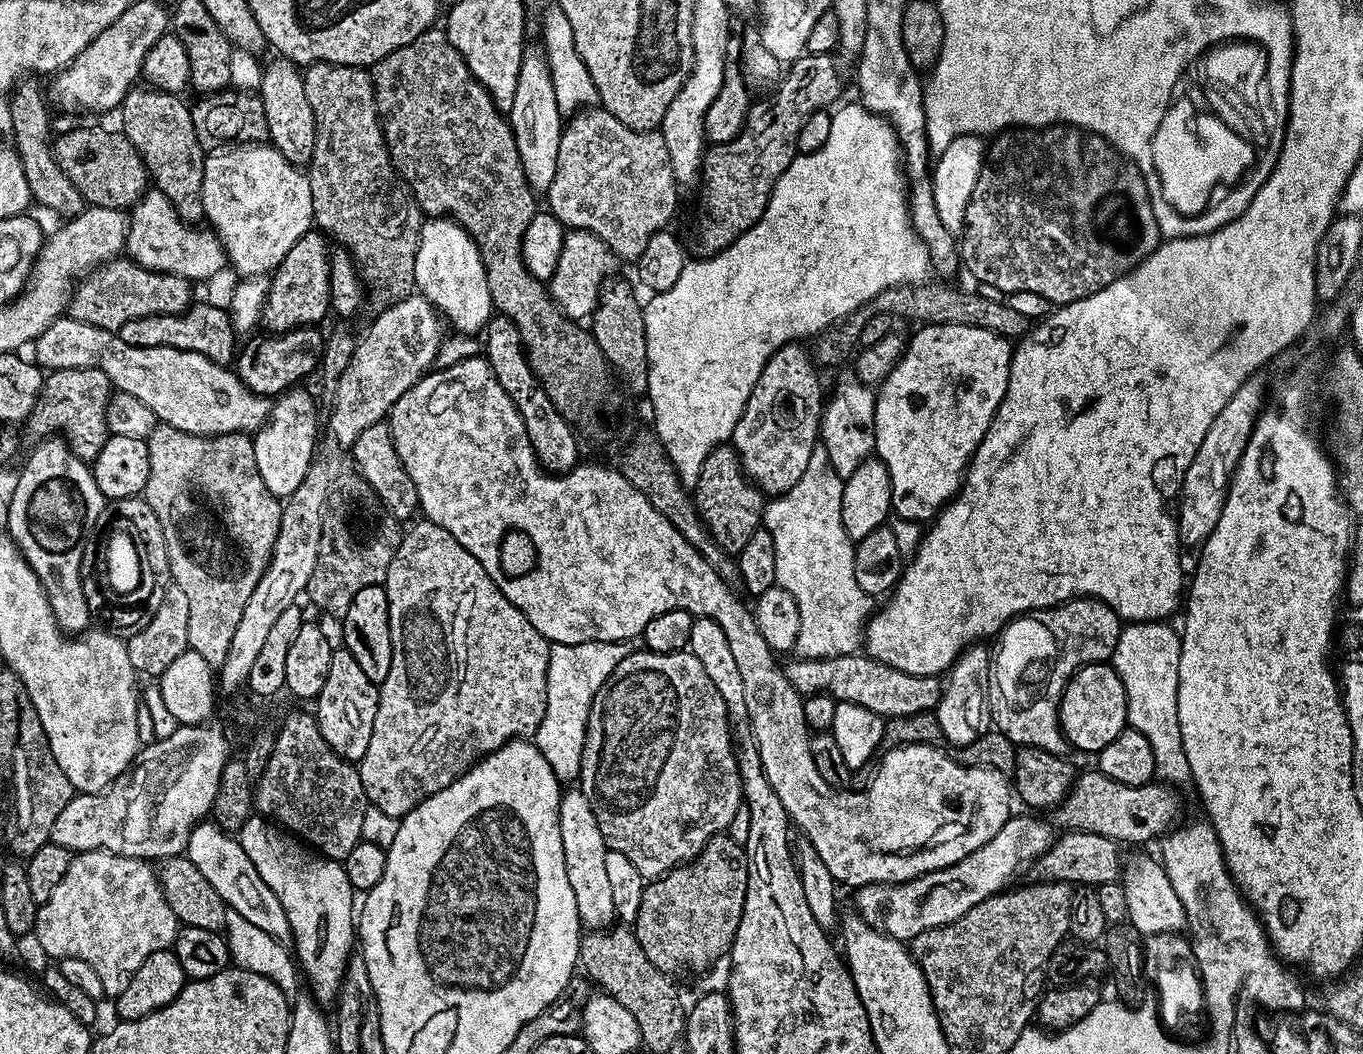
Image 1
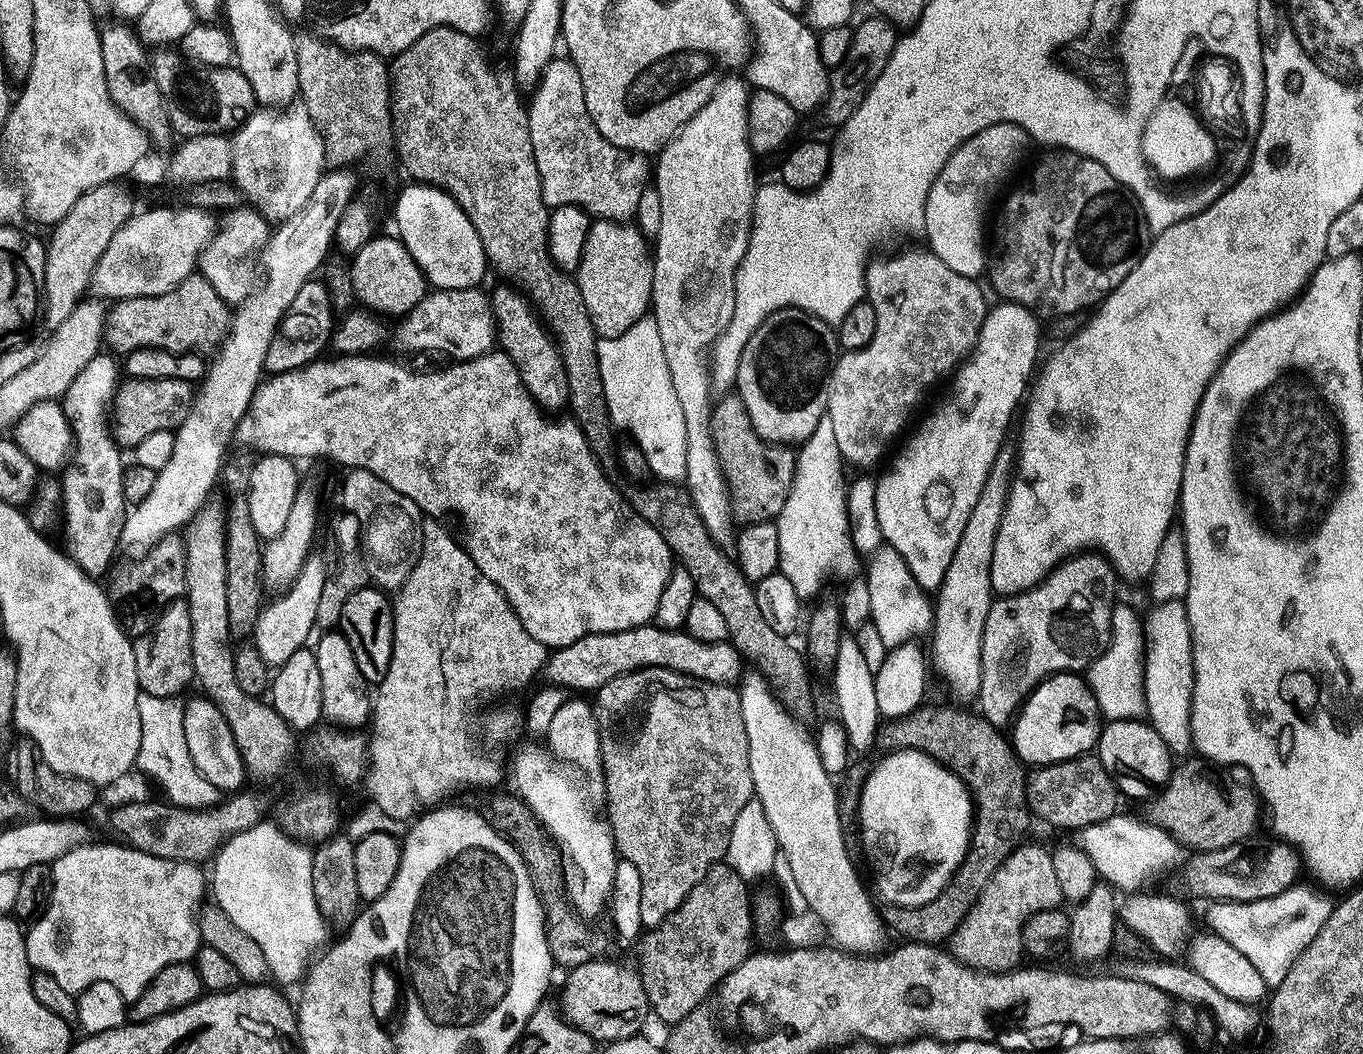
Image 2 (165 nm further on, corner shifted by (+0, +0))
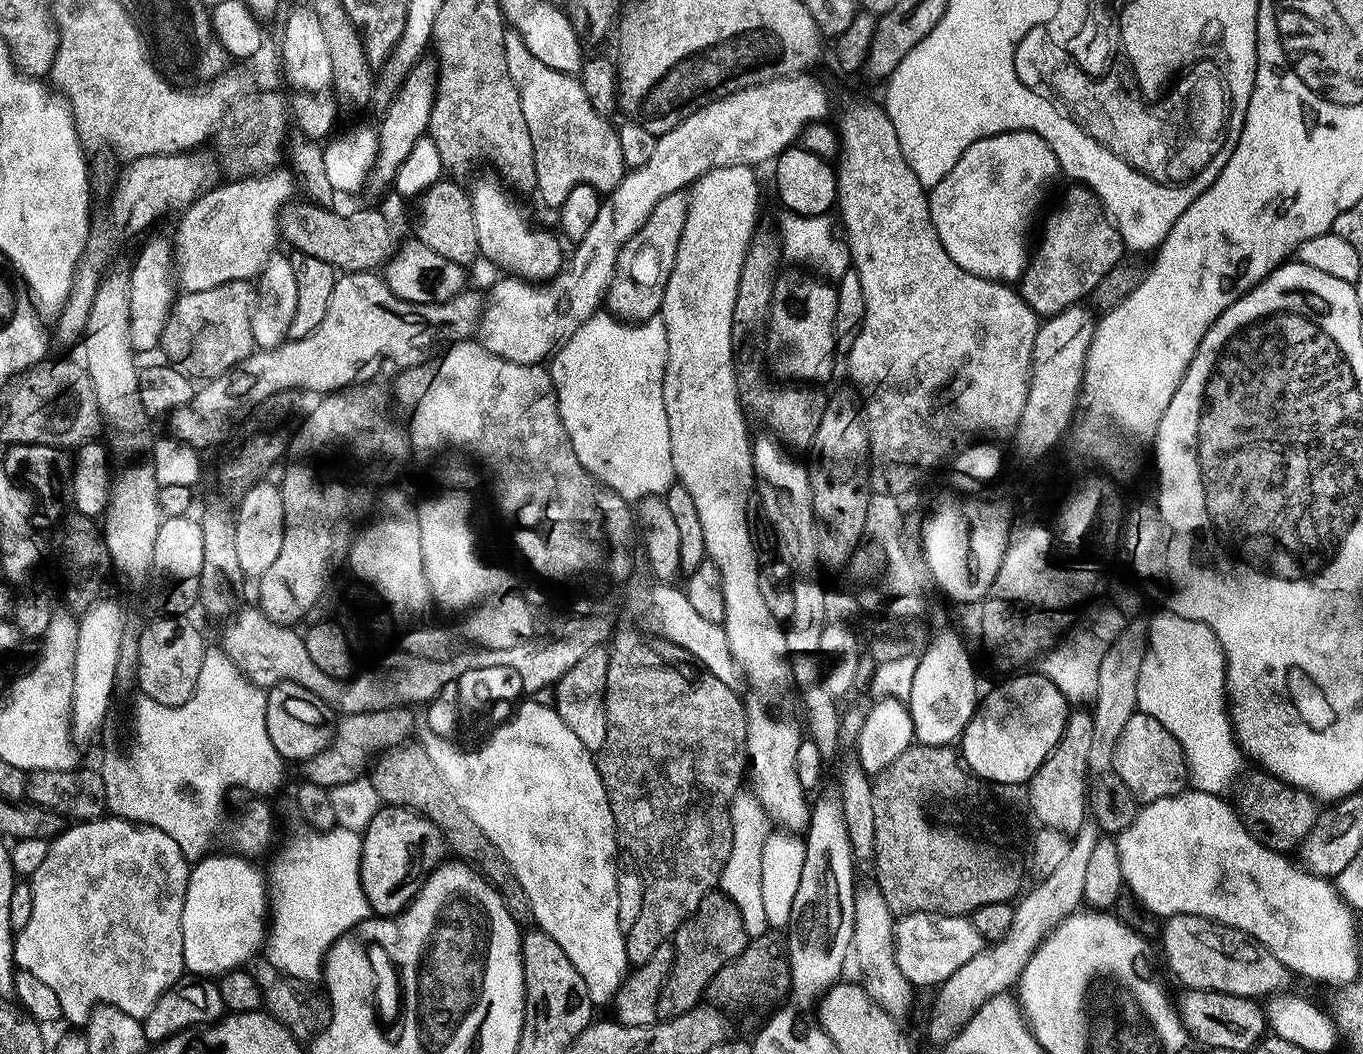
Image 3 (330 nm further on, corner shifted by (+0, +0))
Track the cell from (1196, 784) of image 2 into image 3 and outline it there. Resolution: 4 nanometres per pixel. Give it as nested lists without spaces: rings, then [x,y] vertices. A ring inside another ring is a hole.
[[[1249,771],[1239,781],[1235,789],[1234,807],[1256,841],[1267,848],[1273,848],[1275,852],[1291,853],[1291,848],[1293,851],[1300,845],[1306,834],[1310,834],[1310,830],[1316,825],[1316,819],[1322,811],[1321,805],[1309,792],[1303,792],[1293,784],[1285,784],[1269,772],[1255,771]]]

